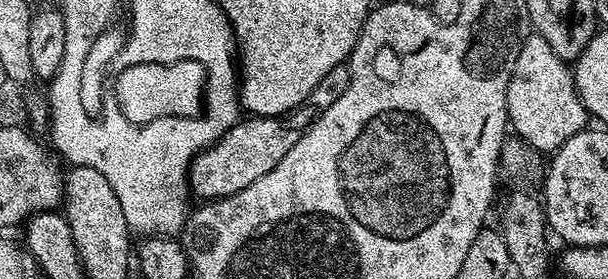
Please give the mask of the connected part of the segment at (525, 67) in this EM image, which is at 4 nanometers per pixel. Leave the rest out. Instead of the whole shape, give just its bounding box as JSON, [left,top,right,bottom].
[507,31,589,155]

